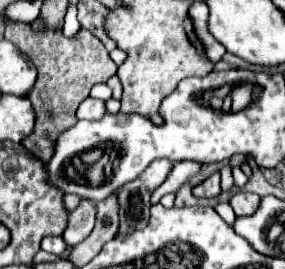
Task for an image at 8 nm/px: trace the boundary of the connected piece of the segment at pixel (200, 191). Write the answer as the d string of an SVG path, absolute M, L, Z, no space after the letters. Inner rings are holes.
M212 173L204 183L192 189L194 197L218 197L220 195L220 173Z

